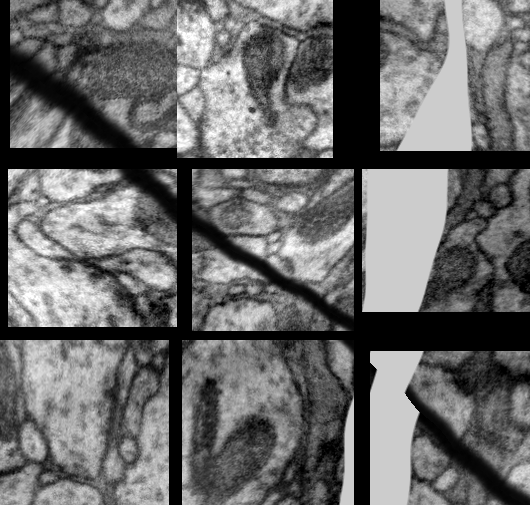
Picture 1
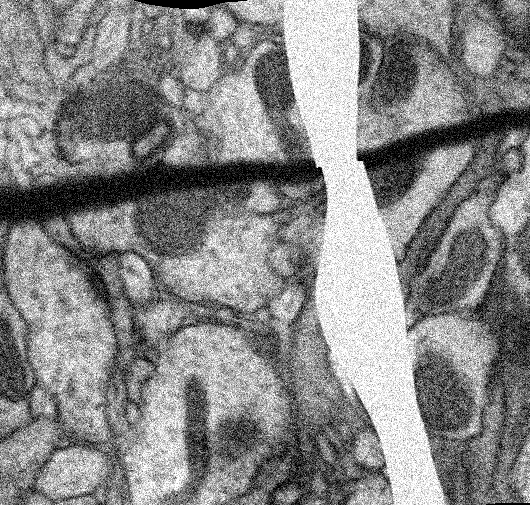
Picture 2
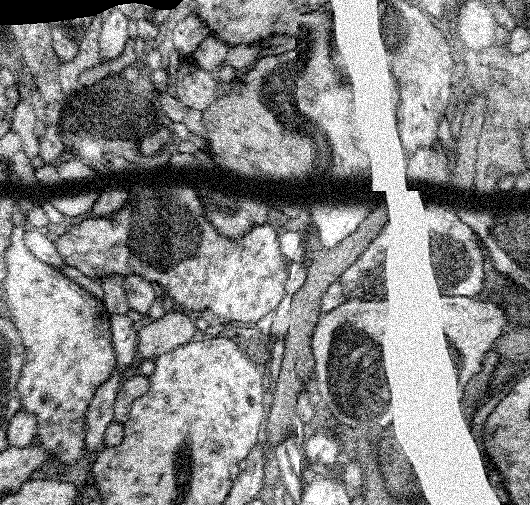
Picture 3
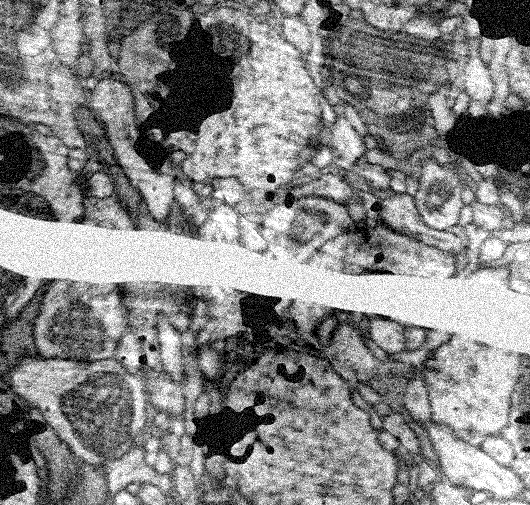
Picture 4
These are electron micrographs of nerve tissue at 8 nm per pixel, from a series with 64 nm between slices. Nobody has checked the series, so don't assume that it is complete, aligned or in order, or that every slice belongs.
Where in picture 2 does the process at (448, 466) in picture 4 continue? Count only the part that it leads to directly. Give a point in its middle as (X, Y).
(22, 454)

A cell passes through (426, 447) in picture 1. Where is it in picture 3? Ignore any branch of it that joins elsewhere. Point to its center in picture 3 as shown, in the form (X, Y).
(323, 447)

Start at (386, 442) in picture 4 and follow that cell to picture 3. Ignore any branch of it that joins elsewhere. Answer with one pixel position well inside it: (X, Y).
(114, 434)

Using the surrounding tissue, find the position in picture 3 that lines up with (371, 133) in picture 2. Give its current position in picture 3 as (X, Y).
(345, 137)

